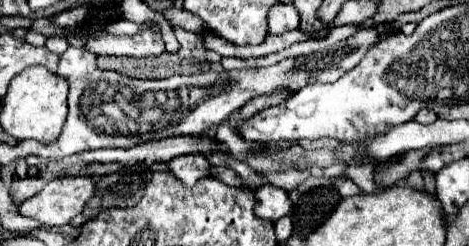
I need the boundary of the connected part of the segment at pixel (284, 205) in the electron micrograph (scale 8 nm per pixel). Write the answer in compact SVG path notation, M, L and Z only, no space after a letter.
M263 184L255 190L255 216L263 220L279 220L289 214L291 200L285 190L275 188L271 184Z

